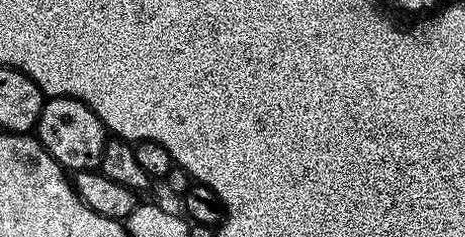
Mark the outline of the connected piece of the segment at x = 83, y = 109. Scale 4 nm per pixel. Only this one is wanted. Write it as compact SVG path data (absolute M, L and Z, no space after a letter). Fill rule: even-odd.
M58 95L46 98L39 113L35 137L66 172L76 173L100 168L103 149L111 135L104 121L86 103L78 99L69 99L66 95Z

